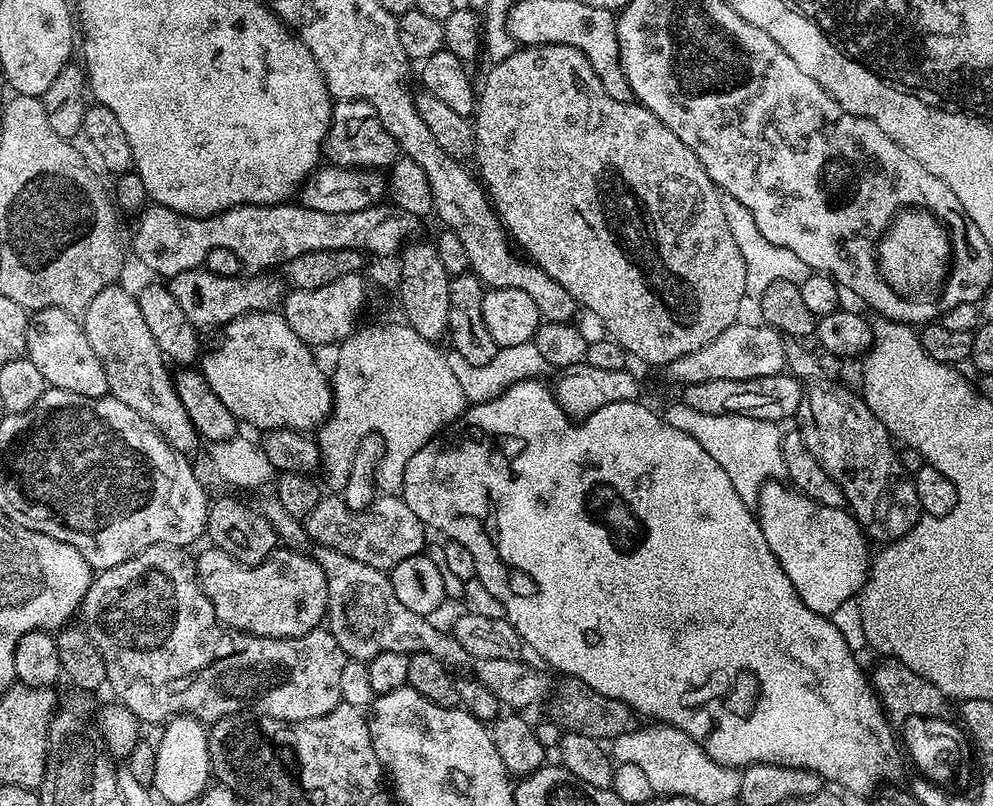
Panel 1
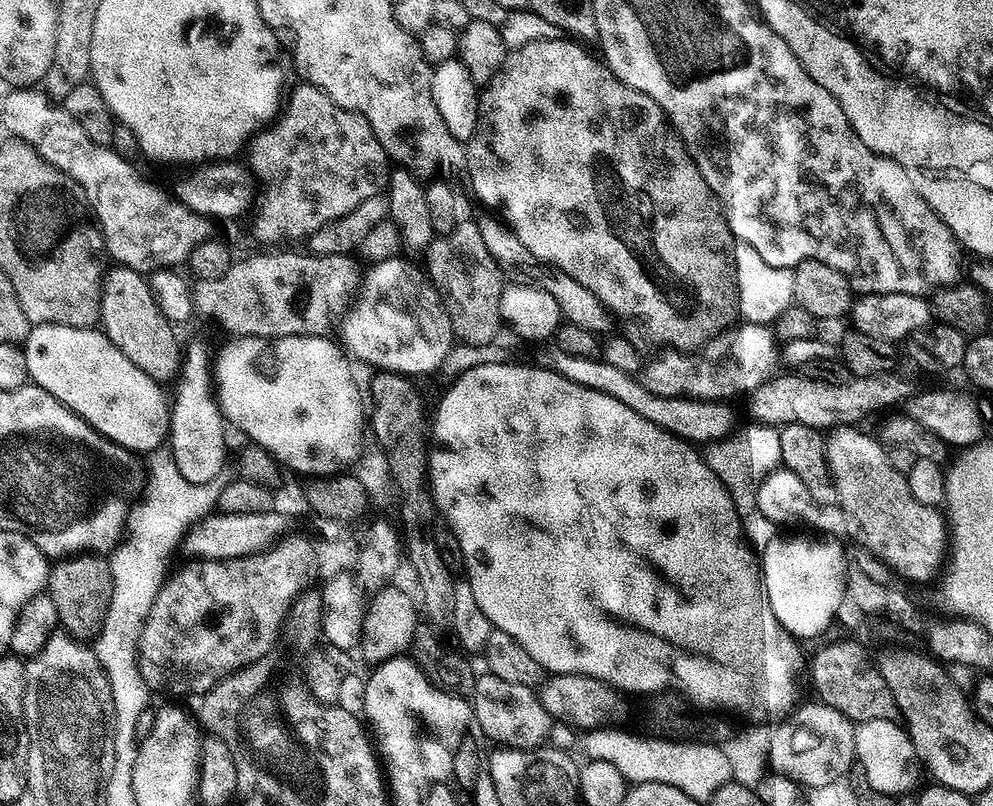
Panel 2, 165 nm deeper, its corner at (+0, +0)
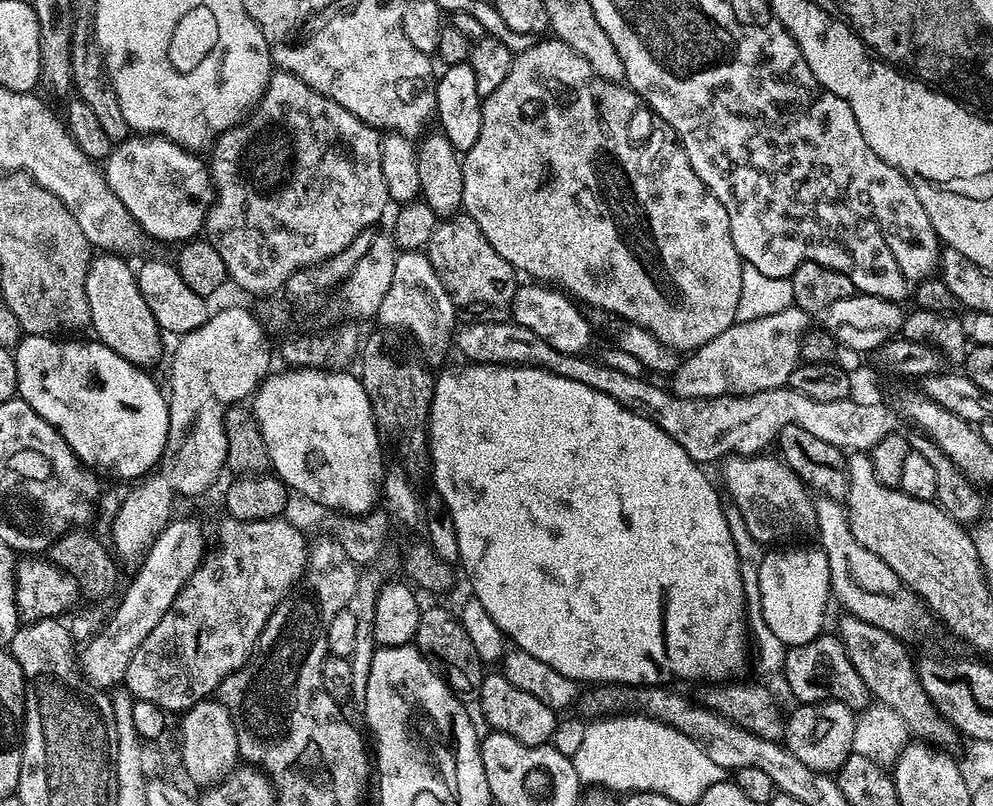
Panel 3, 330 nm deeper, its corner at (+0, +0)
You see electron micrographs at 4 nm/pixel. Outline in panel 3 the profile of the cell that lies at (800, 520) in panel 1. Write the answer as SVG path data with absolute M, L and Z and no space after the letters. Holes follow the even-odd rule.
M819 547L792 548L789 552L765 551L760 567L760 601L766 626L785 644L805 644L821 635L824 611L830 604L832 579L826 554Z

